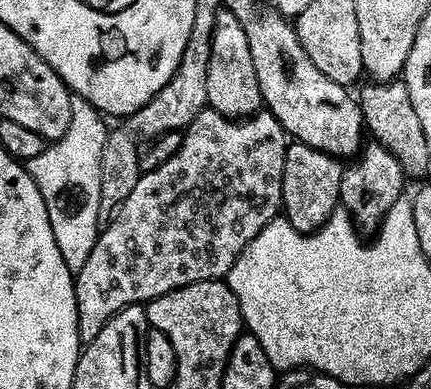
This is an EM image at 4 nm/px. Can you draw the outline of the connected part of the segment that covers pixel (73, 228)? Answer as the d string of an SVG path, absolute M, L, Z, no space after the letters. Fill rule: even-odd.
M74 96L74 113L66 133L59 140L47 143L36 158L25 161L26 173L36 182L36 190L40 190L40 198L44 198L44 206L48 210L48 222L52 222L52 234L56 238L56 246L60 246L60 258L64 258L64 266L77 274L80 266L88 262L88 254L92 254L92 246L98 241L100 214L100 162L104 154L108 135L107 121L103 113L93 108L82 96Z

